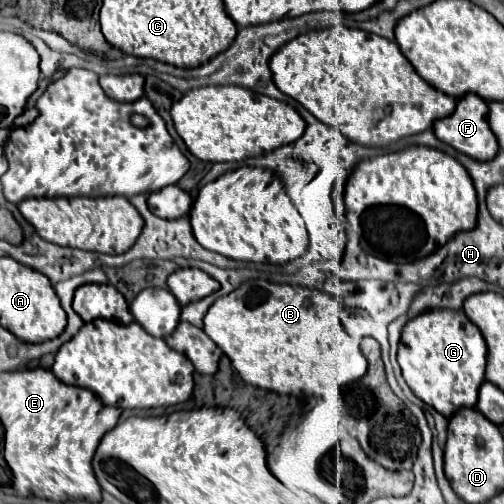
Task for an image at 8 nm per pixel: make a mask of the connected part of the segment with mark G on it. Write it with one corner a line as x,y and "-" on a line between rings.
434,308
408,320
402,328
398,364
406,384
422,402
444,416
452,416
458,408
476,404
478,386
484,382
486,344
462,310

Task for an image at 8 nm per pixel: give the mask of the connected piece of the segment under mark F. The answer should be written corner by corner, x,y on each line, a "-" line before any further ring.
466,94
466,96
462,96
462,98
456,102
454,112
452,112
450,116
446,116
446,118
436,120
434,126
432,126
432,130
434,130
434,134
436,134
442,142
450,144
450,146
456,148
458,152
468,154
468,156
472,156
472,158
476,158
476,160
490,160
490,158
496,156
496,152
498,152
496,136
494,136
494,132
492,132
490,126
488,126
488,104
486,104
480,96
476,96
476,94

